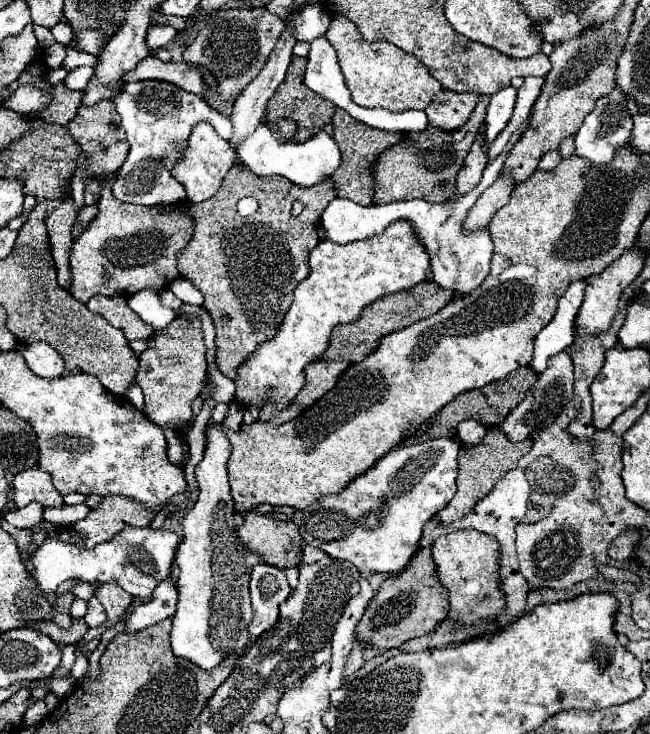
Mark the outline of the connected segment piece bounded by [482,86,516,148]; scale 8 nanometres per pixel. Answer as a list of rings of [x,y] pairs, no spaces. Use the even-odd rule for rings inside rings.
[[[506,86],[504,90],[490,96],[490,104],[486,108],[486,118],[484,118],[484,130],[482,130],[484,148],[488,148],[488,144],[508,124],[512,110],[514,110],[514,100],[516,100],[516,88],[512,86]]]

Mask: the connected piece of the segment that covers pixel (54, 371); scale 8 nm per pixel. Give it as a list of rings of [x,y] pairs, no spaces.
[[[32,342],[28,346],[22,346],[22,356],[26,358],[28,368],[40,378],[52,380],[60,378],[66,372],[64,358],[44,342]]]

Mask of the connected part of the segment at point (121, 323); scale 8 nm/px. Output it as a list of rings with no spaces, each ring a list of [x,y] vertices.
[[[94,296],[86,304],[90,312],[96,312],[108,320],[114,328],[120,328],[126,340],[146,340],[154,334],[154,330],[128,308],[124,296]]]

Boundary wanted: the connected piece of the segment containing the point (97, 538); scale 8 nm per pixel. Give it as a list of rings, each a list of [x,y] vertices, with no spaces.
[[[108,494],[108,496],[102,498],[100,506],[92,508],[90,514],[88,514],[84,520],[78,520],[78,522],[72,524],[72,526],[56,526],[56,524],[50,524],[50,522],[44,520],[44,522],[36,524],[34,528],[30,528],[32,540],[30,540],[30,544],[26,546],[26,556],[30,558],[30,556],[36,552],[36,548],[46,542],[46,538],[58,538],[58,540],[62,540],[62,542],[72,542],[72,540],[74,540],[74,544],[80,544],[80,542],[82,542],[86,548],[94,548],[96,544],[102,544],[102,542],[112,540],[118,532],[122,532],[124,526],[136,526],[136,528],[150,526],[150,522],[156,518],[156,514],[162,512],[164,508],[166,508],[166,506],[152,510],[152,508],[146,508],[146,504],[142,504],[142,502],[138,502],[138,500],[130,498],[130,496]]]

